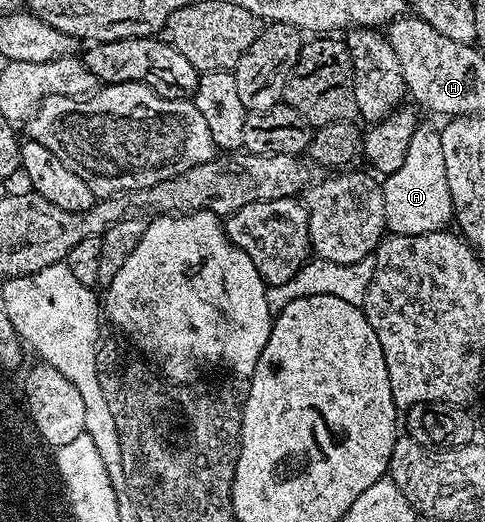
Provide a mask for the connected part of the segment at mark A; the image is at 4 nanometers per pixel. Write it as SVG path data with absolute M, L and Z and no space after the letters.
M418 121L408 142L407 156L400 169L381 180L384 193L386 231L391 235L423 235L451 226L454 206L444 169L444 149L440 146L439 124Z

